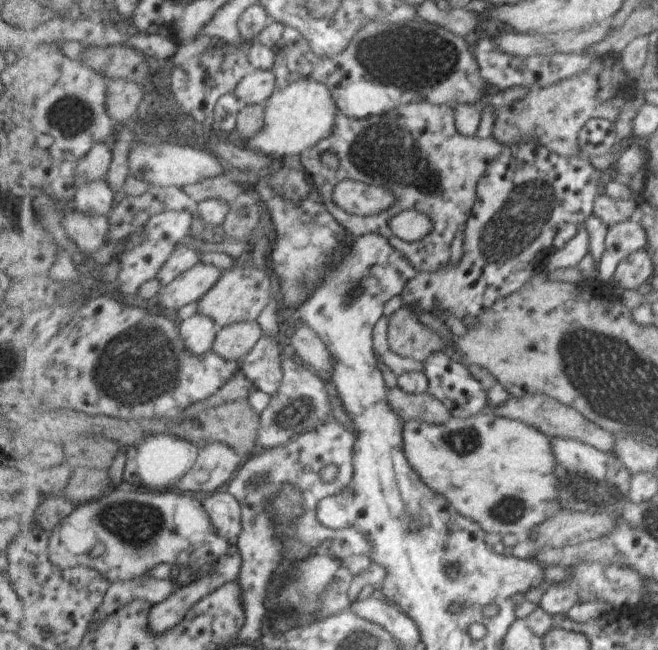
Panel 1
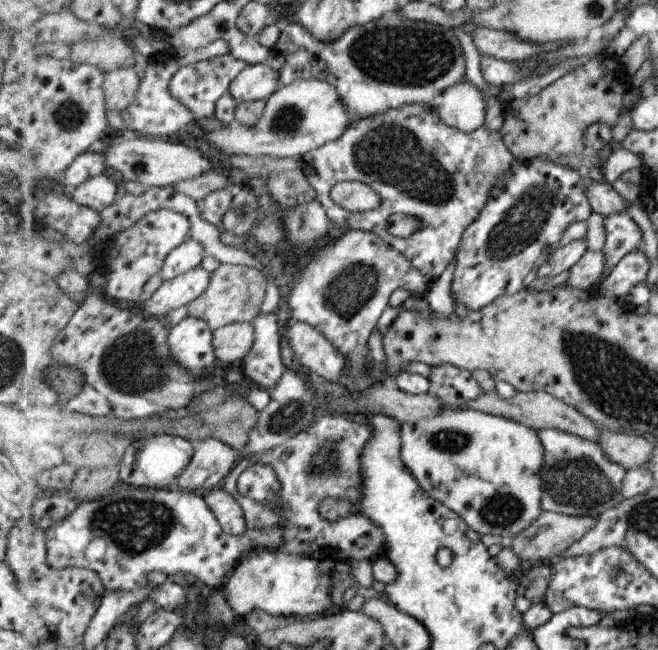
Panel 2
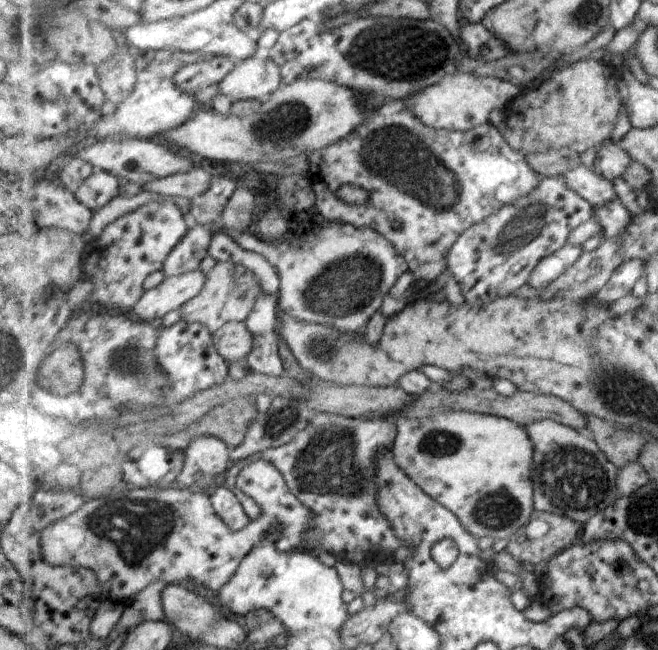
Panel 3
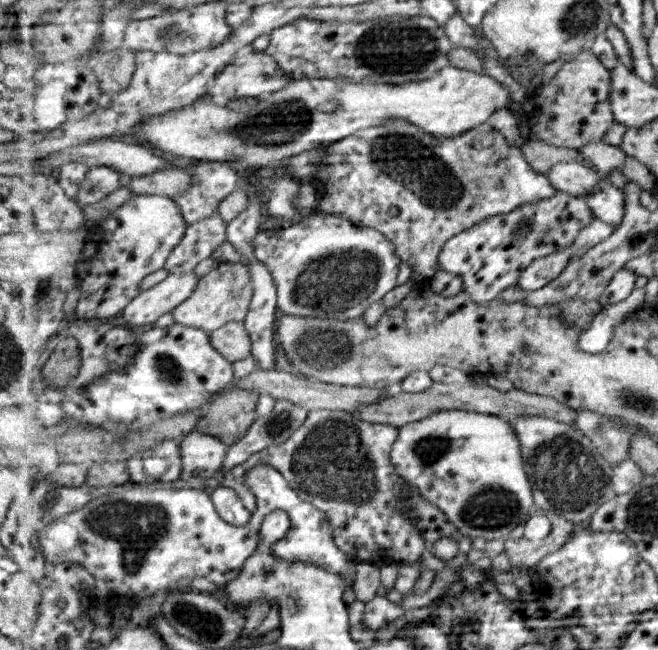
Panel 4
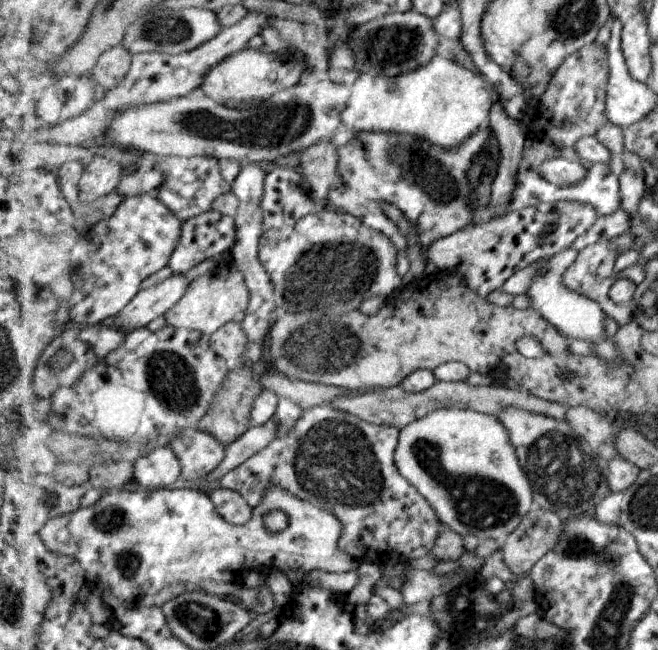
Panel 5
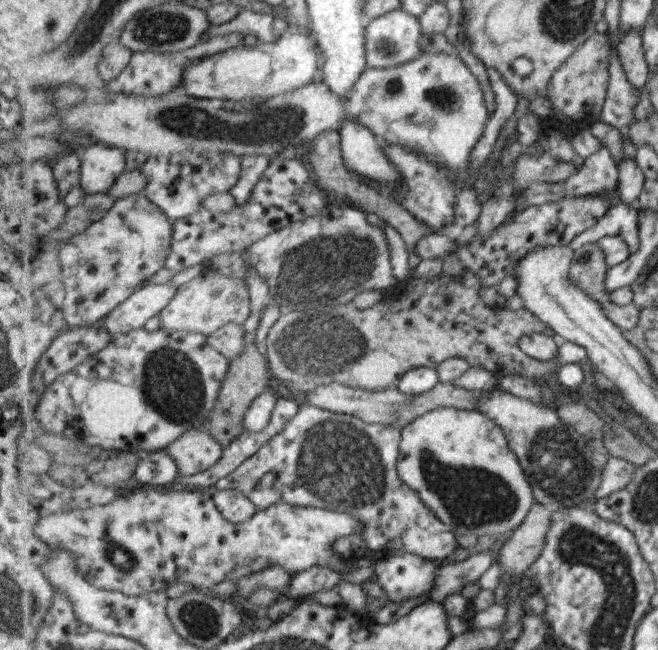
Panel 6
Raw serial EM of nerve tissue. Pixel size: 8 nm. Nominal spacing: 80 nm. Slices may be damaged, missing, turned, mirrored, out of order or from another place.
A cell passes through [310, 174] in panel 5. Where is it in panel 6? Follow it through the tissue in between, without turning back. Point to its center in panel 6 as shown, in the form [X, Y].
[326, 159]

